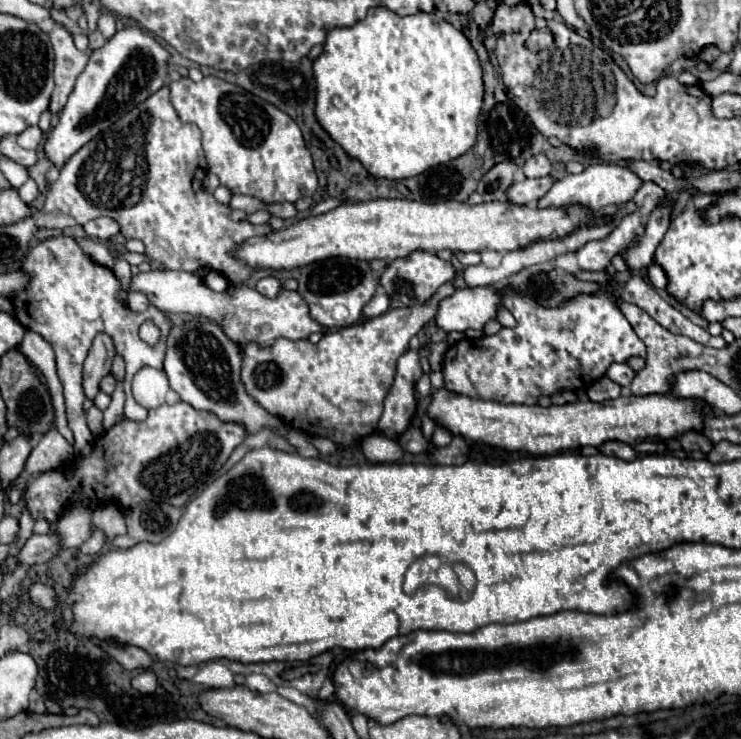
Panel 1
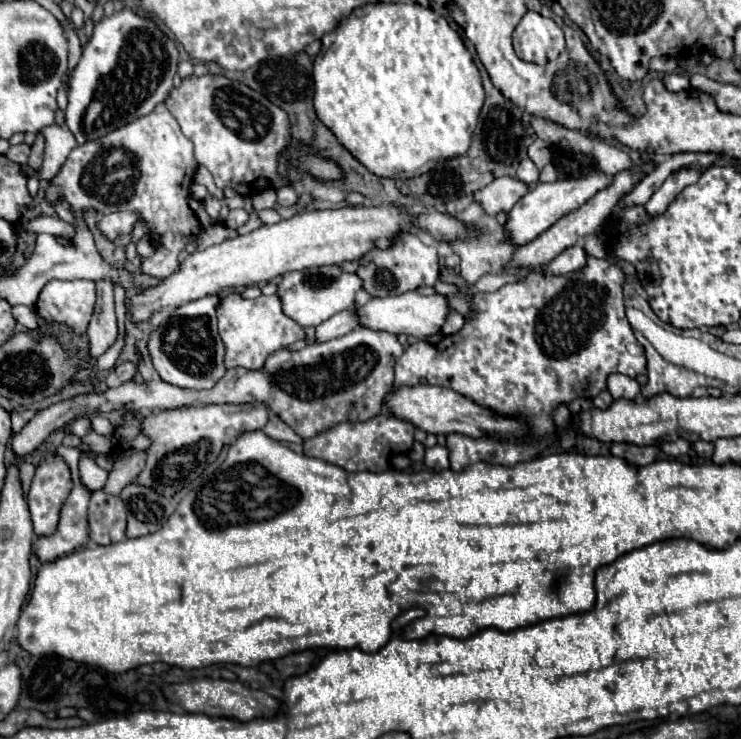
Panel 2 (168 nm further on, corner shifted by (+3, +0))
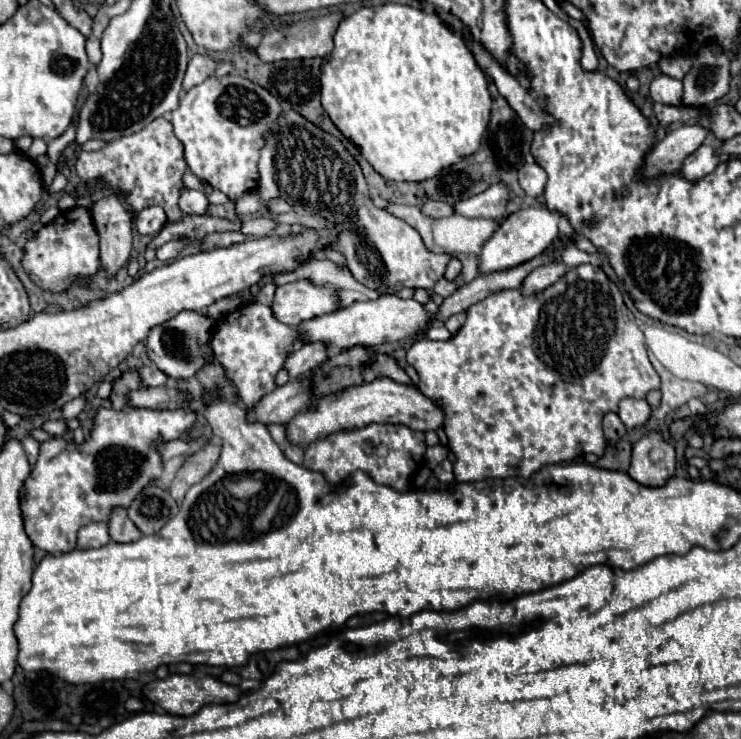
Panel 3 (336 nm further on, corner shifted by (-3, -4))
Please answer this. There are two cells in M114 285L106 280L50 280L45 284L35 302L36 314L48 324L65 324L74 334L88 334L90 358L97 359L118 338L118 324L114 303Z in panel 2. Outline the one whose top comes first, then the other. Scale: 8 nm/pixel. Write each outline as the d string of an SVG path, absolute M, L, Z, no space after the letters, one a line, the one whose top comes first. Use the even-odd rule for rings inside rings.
M50 280L35 302L36 314L48 324L65 324L74 334L87 332L97 302L92 280Z
M106 280L96 281L97 302L87 328L90 358L97 359L118 338L114 303L114 285Z

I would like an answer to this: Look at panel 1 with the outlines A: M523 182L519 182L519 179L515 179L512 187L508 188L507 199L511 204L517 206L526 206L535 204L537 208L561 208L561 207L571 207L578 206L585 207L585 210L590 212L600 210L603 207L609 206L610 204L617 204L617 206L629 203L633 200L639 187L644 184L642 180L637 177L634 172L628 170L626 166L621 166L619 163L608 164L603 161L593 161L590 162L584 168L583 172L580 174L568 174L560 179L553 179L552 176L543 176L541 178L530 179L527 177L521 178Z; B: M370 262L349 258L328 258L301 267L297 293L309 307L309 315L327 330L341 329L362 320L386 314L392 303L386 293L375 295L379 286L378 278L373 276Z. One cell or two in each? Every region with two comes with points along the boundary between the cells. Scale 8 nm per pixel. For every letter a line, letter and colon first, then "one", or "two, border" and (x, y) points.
A: two, border (555, 180), (546, 192), (535, 204)
B: two, border (374, 294), (361, 311), (363, 319)

